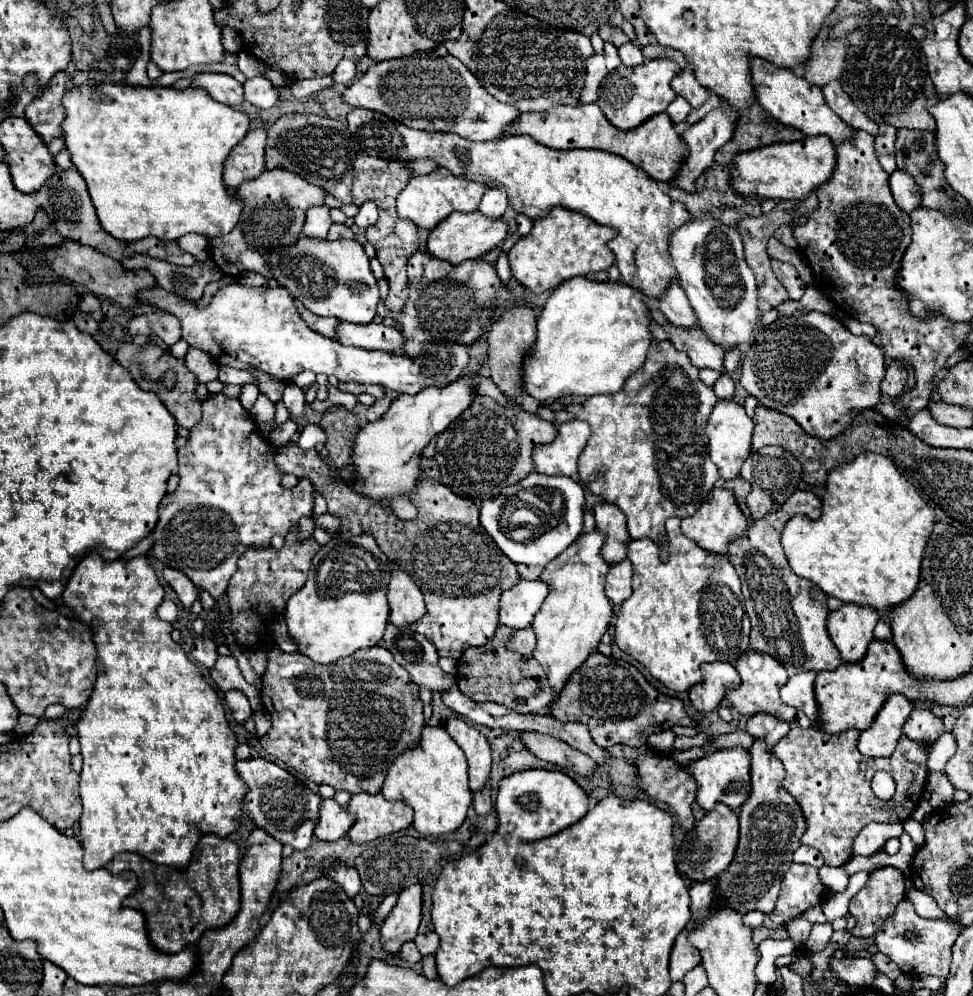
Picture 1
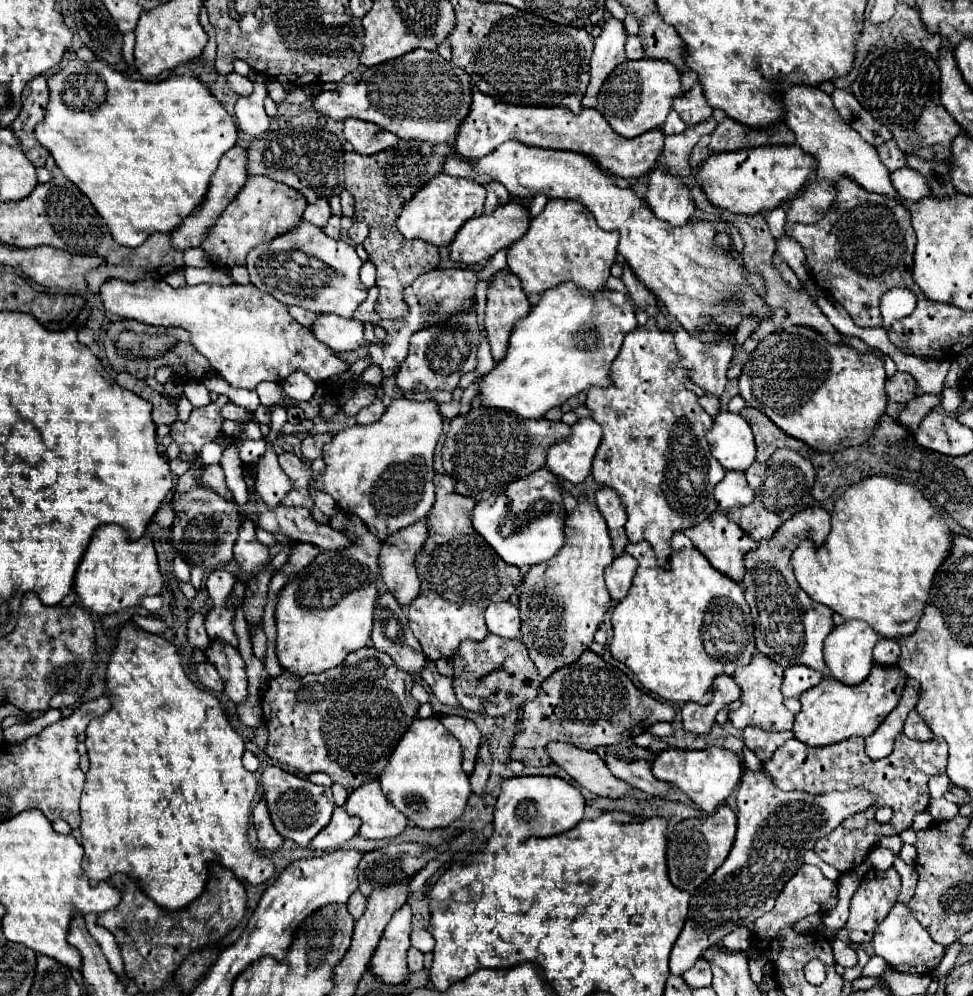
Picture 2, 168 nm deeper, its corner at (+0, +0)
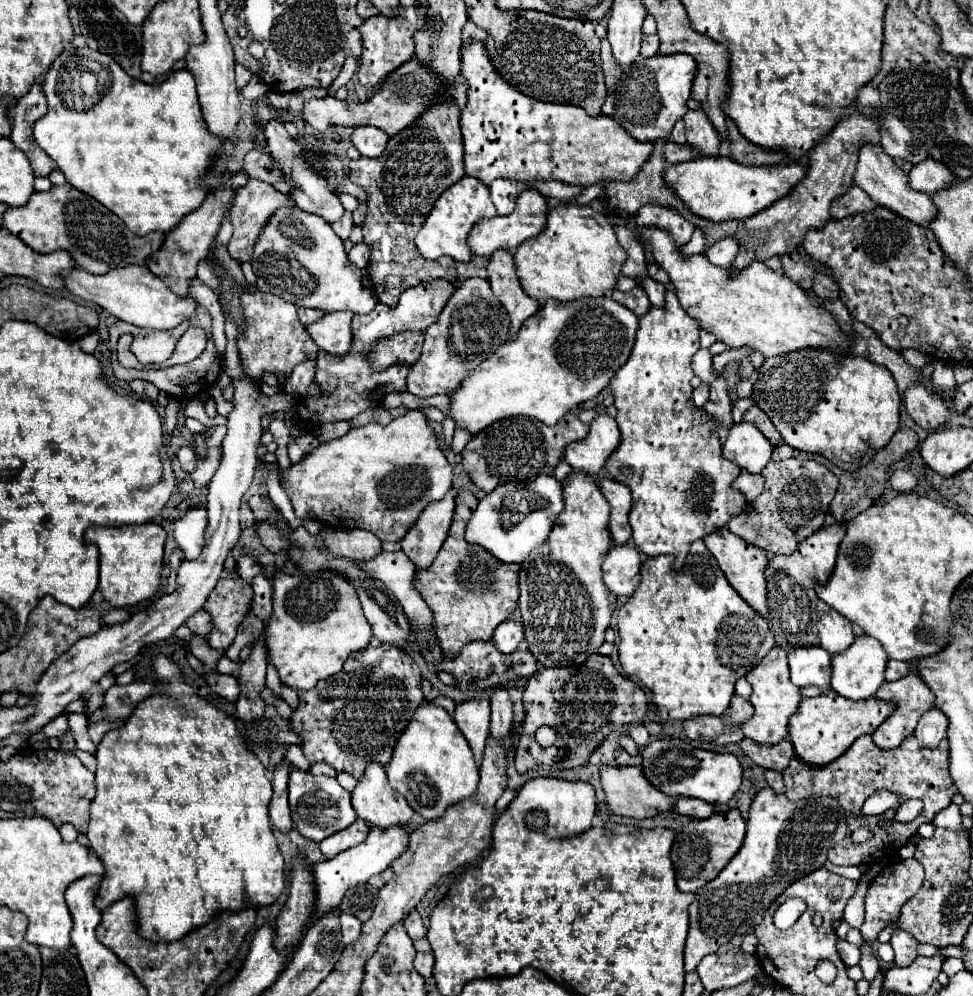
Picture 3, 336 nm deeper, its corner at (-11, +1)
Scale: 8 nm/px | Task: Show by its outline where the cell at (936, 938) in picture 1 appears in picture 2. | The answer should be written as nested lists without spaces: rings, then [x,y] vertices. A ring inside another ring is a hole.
[[[896,903],[890,909],[886,919],[878,925],[878,929],[874,933],[874,939],[872,939],[872,945],[874,945],[876,955],[886,959],[886,963],[892,965],[896,971],[914,971],[914,969],[918,969],[922,973],[930,973],[946,953],[946,947],[936,943],[930,937],[926,927],[918,925],[918,919],[914,917],[914,911],[906,903]]]

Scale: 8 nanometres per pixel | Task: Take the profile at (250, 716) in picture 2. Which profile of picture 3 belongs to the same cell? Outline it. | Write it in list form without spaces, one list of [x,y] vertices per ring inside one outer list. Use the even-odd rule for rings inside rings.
[[[263,642],[253,646],[251,656],[241,662],[237,680],[241,686],[241,694],[237,700],[237,716],[243,722],[253,722],[257,716],[263,716],[263,696],[261,690],[265,688],[265,668],[267,668],[267,648]]]

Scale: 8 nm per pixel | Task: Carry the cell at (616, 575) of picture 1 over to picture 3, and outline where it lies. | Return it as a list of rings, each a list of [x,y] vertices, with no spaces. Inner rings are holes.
[[[613,546],[603,560],[603,580],[615,596],[631,596],[639,580],[639,552],[631,546]]]

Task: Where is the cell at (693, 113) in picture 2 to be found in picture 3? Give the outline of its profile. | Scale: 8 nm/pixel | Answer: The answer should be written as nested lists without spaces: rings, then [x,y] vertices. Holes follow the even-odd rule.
[[[689,110],[683,116],[685,122],[685,134],[687,134],[687,146],[695,148],[701,156],[717,156],[719,154],[719,146],[721,140],[713,128],[713,124],[709,124],[709,118],[705,116],[703,110]]]

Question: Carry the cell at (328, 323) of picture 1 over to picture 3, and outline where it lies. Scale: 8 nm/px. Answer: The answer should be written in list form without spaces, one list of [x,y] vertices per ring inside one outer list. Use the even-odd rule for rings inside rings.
[[[299,308],[299,320],[301,320],[305,326],[317,322],[321,316],[323,316],[321,310],[315,310],[315,308]]]

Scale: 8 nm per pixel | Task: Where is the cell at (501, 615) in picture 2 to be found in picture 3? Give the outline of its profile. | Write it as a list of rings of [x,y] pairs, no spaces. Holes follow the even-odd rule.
[[[505,620],[505,624],[499,624],[495,634],[493,634],[493,644],[499,652],[511,654],[515,652],[523,642],[523,624]]]

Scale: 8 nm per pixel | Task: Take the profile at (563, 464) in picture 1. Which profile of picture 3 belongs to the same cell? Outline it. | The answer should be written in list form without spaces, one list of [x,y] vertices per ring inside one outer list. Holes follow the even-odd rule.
[[[601,414],[591,422],[591,432],[583,440],[567,446],[565,460],[577,472],[597,474],[605,466],[607,458],[617,450],[619,442],[621,434],[615,418]]]

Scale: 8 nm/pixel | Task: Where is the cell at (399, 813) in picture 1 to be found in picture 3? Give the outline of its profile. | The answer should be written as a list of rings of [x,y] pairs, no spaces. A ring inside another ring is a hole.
[[[371,762],[365,768],[363,778],[359,778],[351,792],[351,802],[359,818],[379,828],[407,824],[413,816],[413,808],[397,790],[391,788],[385,768],[377,762]]]

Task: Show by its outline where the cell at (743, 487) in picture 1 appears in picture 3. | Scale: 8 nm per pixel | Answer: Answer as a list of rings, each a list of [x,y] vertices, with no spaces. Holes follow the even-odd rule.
[[[741,472],[739,478],[733,482],[733,488],[739,490],[747,498],[747,502],[753,502],[763,492],[763,476]]]

